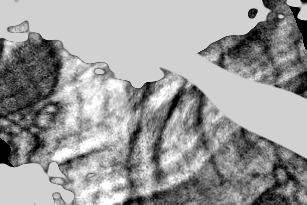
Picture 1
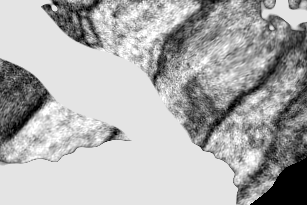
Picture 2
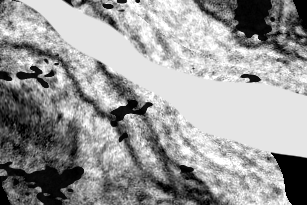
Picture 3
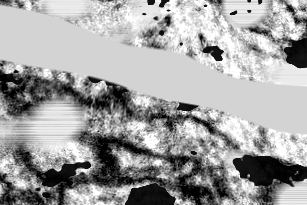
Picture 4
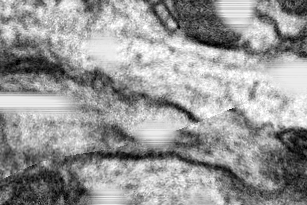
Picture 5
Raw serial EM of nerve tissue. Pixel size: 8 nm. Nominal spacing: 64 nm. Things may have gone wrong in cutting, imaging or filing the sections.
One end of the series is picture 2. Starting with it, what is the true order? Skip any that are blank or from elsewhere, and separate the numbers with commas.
2, 5, 4, 1, 3

